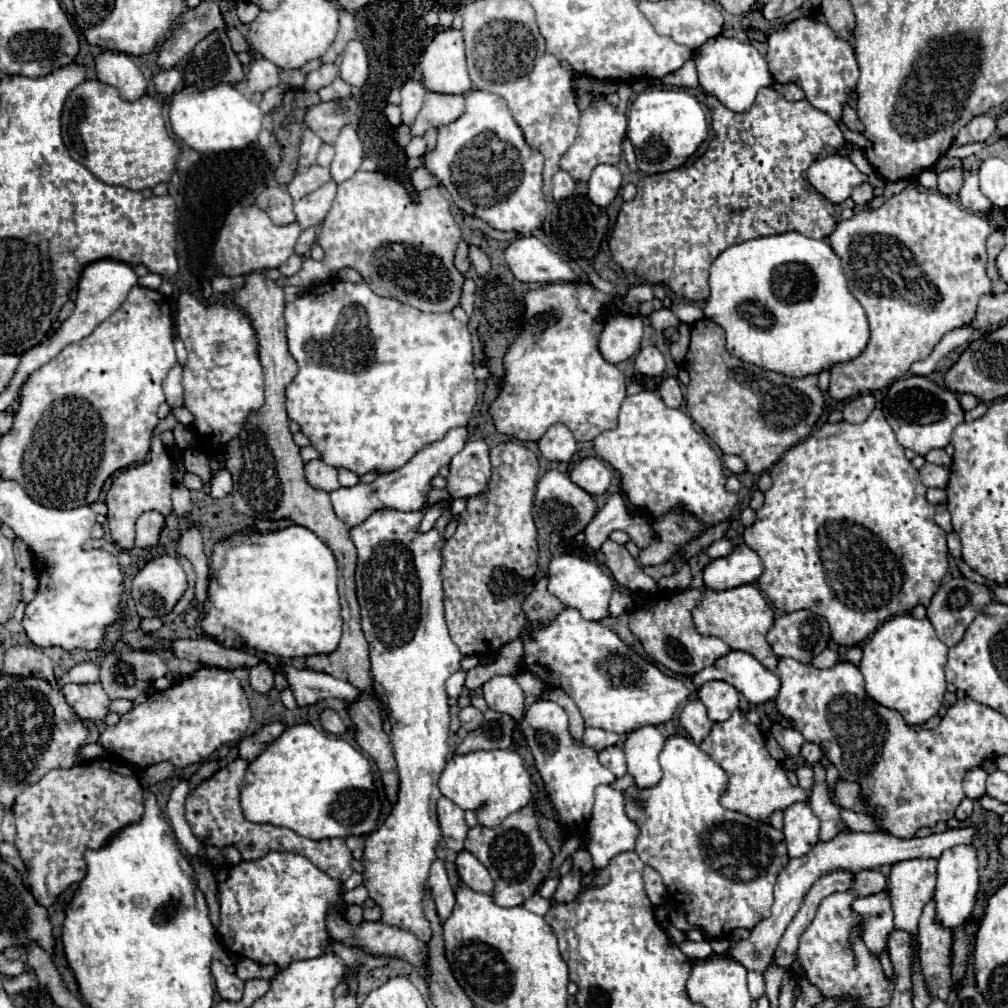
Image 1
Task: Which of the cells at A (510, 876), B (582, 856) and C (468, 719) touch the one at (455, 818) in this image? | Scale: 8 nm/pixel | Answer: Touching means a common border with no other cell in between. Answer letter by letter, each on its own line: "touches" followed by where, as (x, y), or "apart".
A: touches (465, 838)
B: apart
C: apart

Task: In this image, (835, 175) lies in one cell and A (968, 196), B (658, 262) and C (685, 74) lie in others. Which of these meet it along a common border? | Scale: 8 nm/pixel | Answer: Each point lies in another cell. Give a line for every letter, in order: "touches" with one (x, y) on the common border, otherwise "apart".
A: apart
B: touches (815, 188)
C: apart

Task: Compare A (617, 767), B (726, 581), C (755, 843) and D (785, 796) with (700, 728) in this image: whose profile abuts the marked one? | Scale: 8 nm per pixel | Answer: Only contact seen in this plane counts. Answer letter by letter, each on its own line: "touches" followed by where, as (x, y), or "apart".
A: apart
B: apart
C: touches (691, 737)
D: touches (708, 735)

